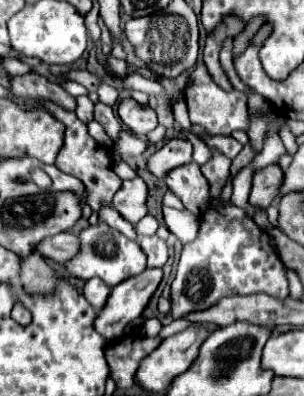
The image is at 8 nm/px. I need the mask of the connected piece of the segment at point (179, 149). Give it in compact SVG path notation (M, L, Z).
M172 138L148 158L148 170L156 178L164 178L172 168L188 162L192 162L192 144L184 138Z

